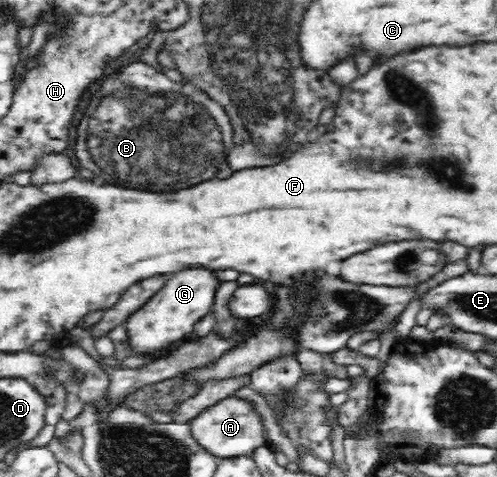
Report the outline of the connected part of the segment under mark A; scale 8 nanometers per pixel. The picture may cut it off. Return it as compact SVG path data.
M224 397L202 410L189 424L198 444L218 458L251 456L258 447L267 445L261 414L255 409L255 403L244 397Z

